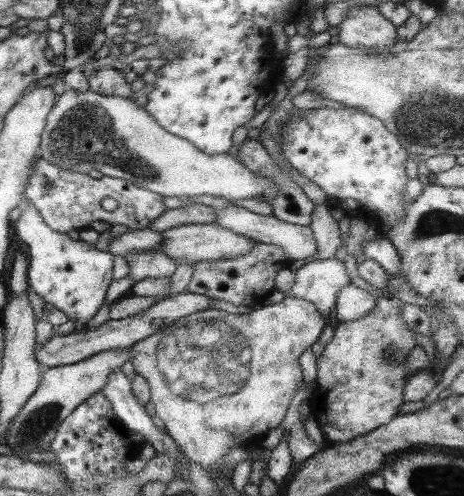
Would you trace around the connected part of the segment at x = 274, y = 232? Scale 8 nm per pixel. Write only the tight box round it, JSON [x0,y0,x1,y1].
[213,205,316,261]

